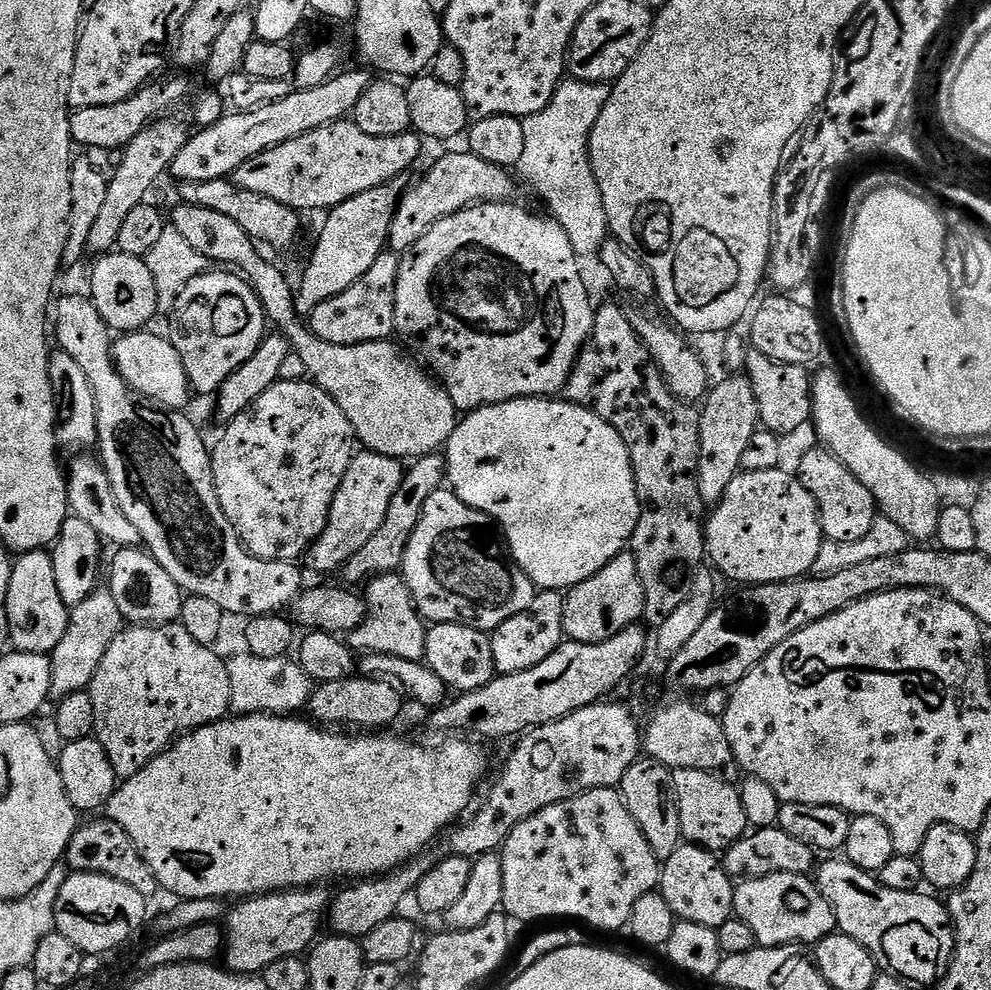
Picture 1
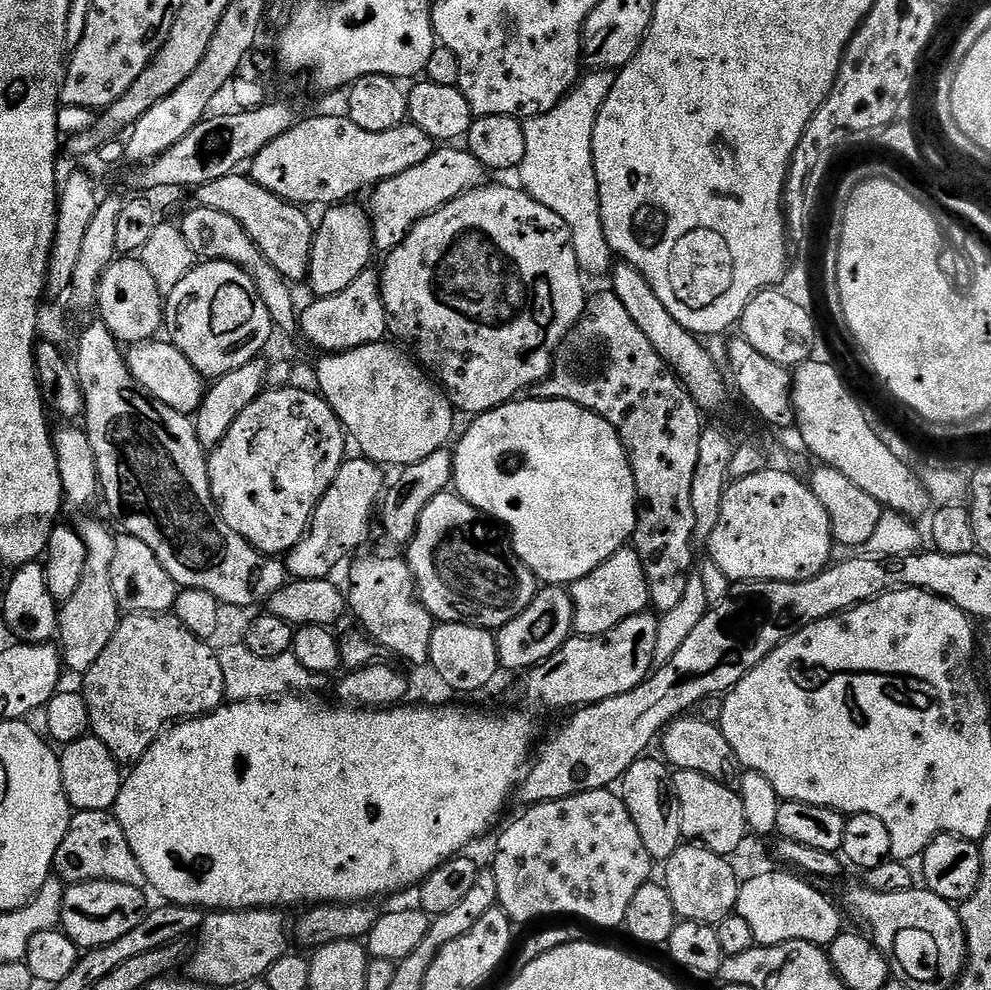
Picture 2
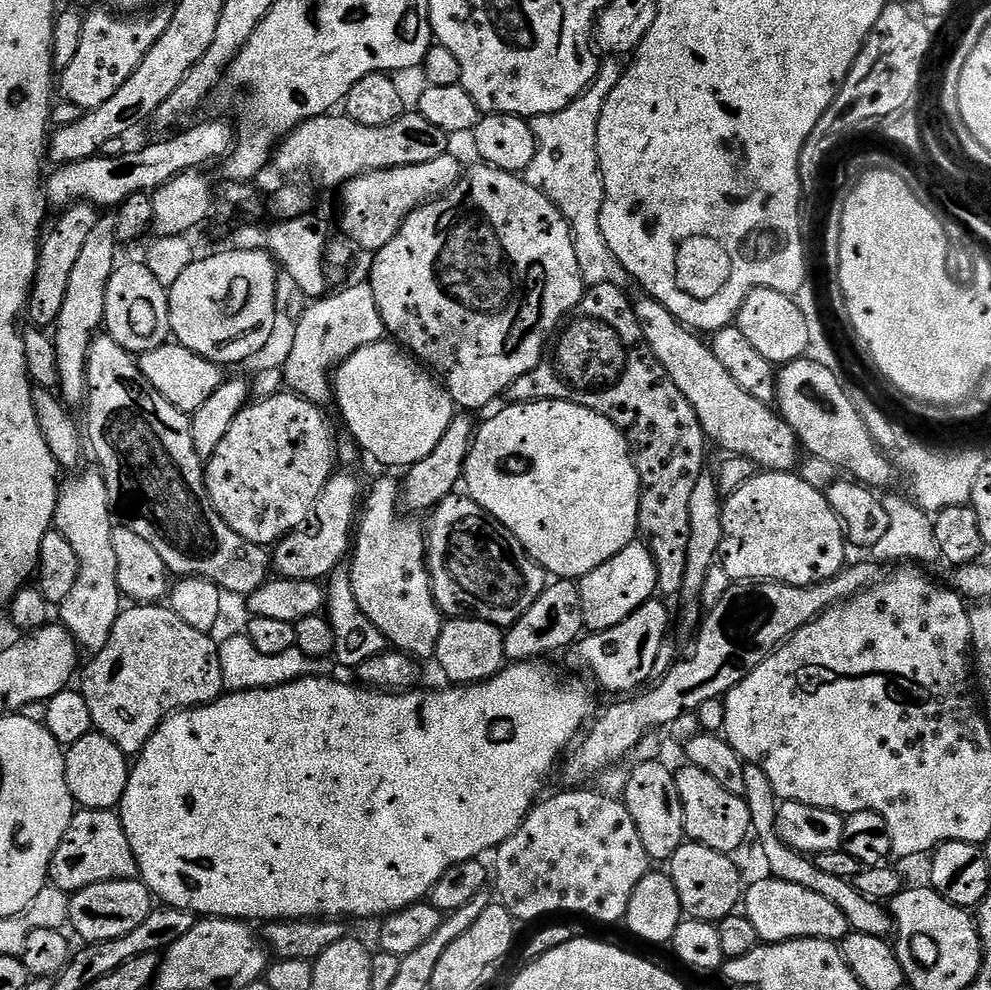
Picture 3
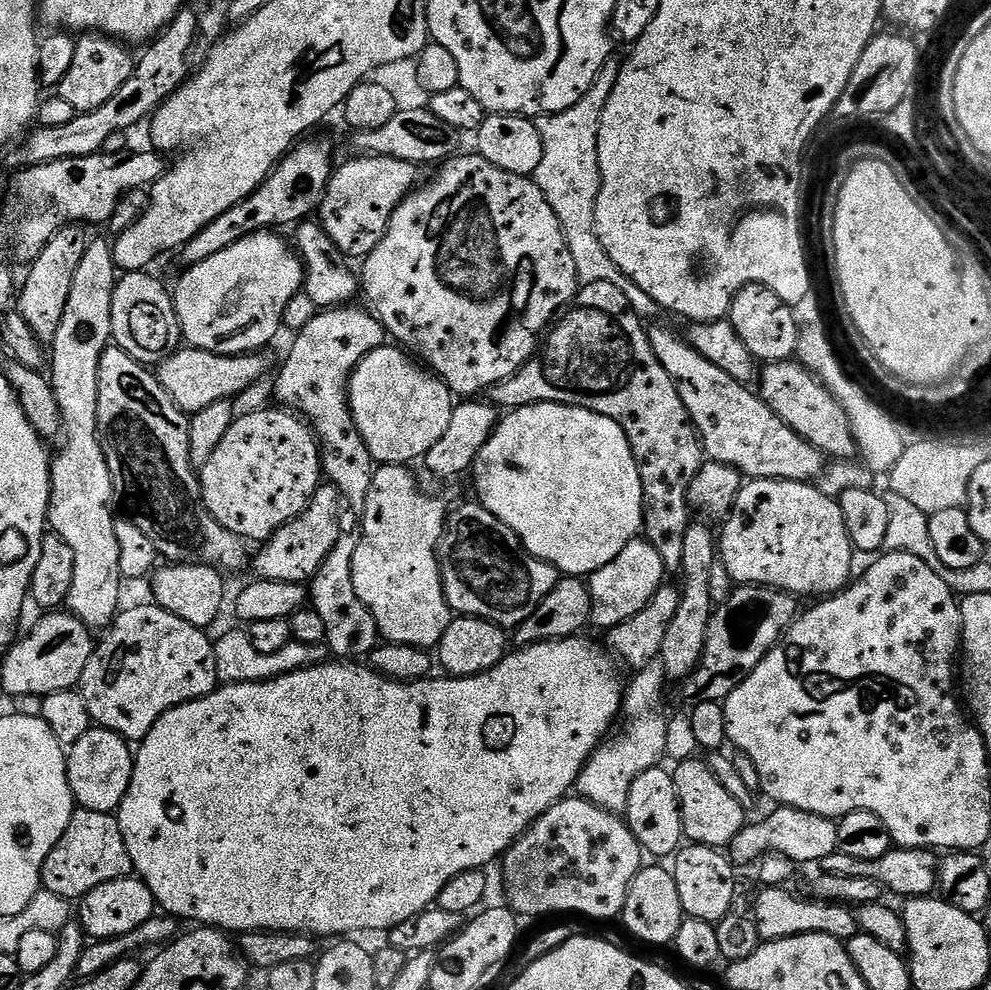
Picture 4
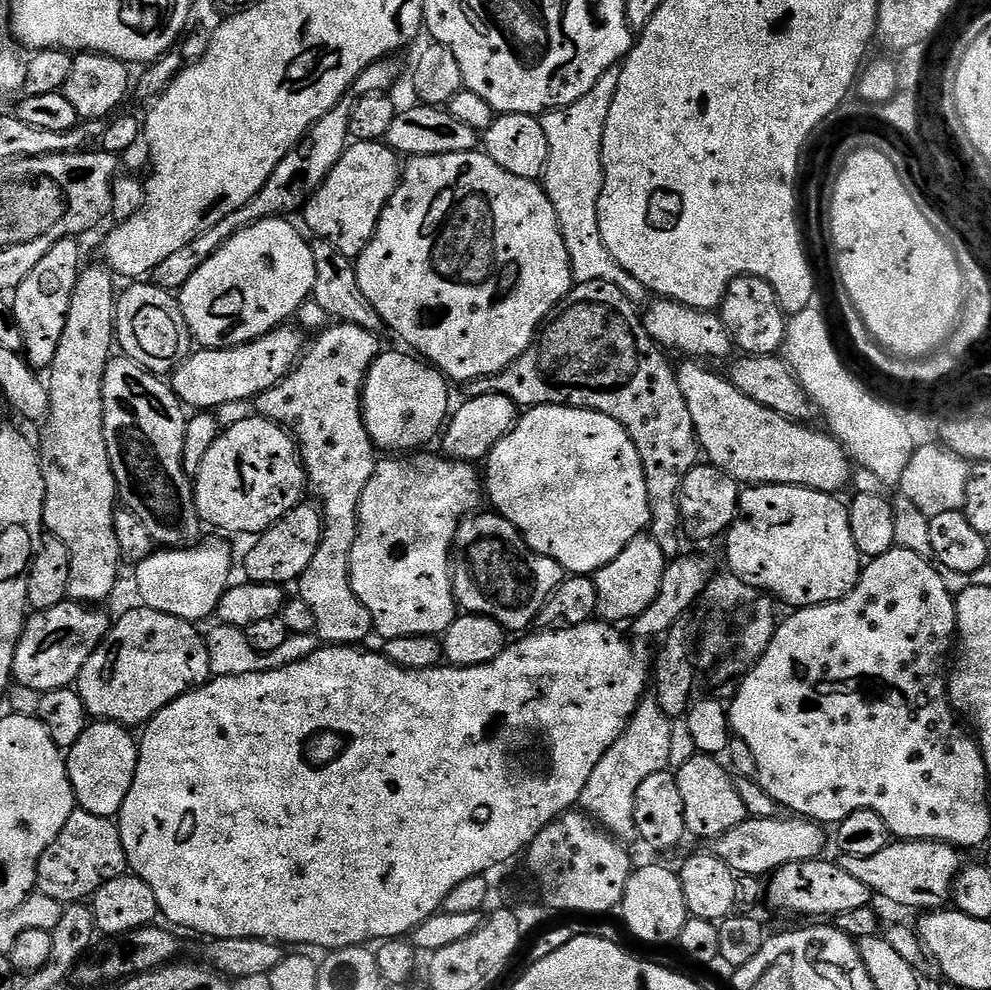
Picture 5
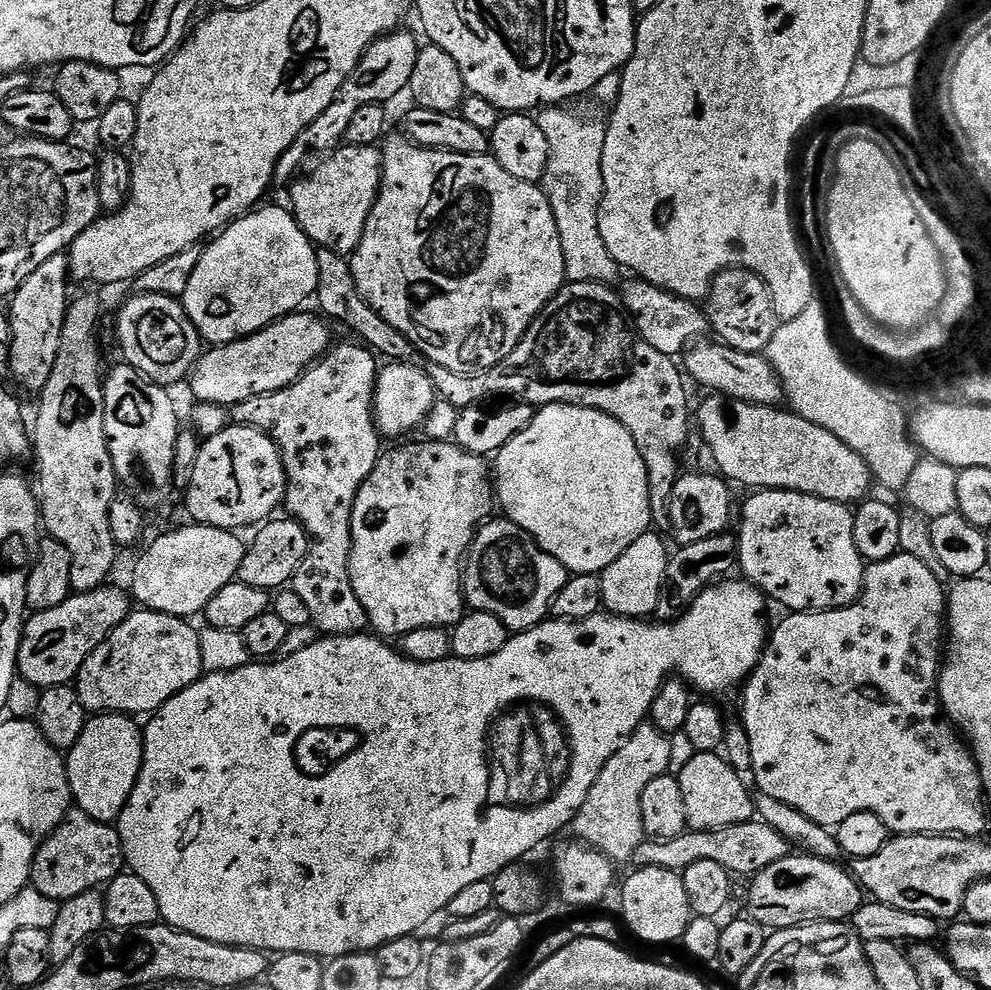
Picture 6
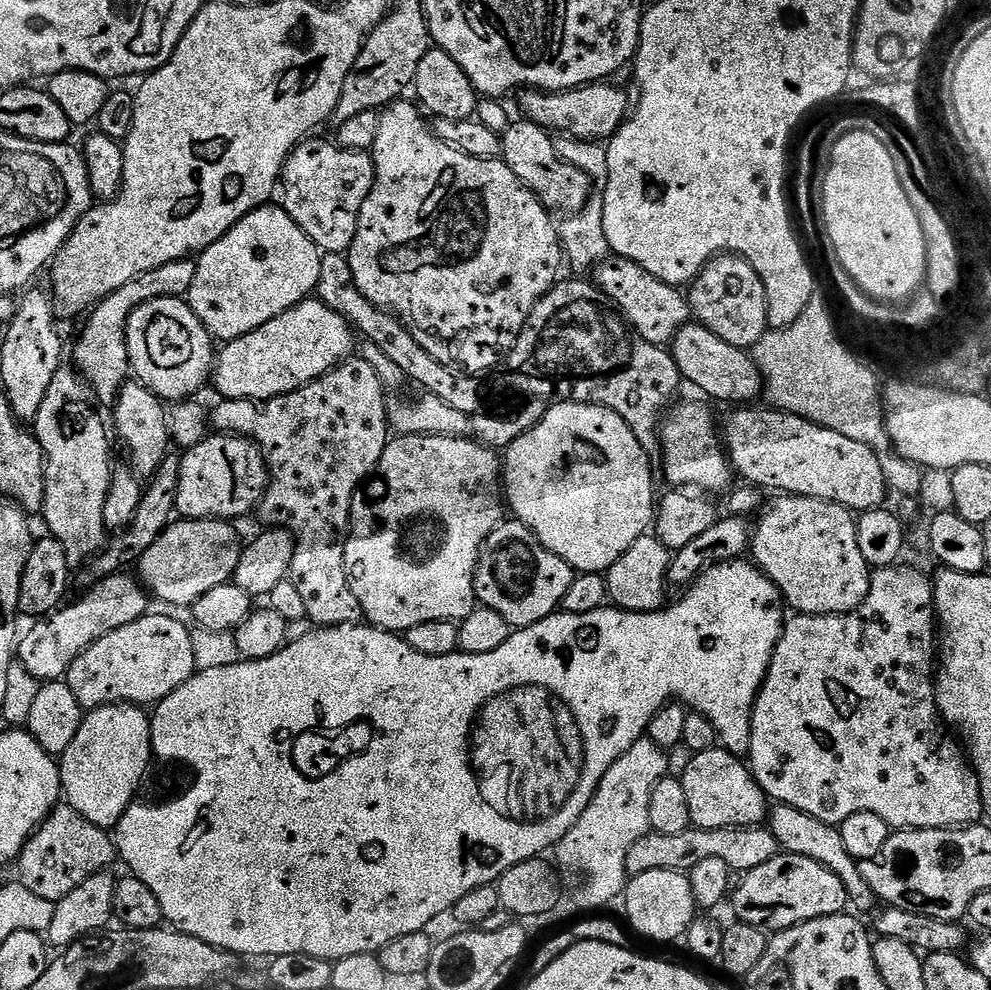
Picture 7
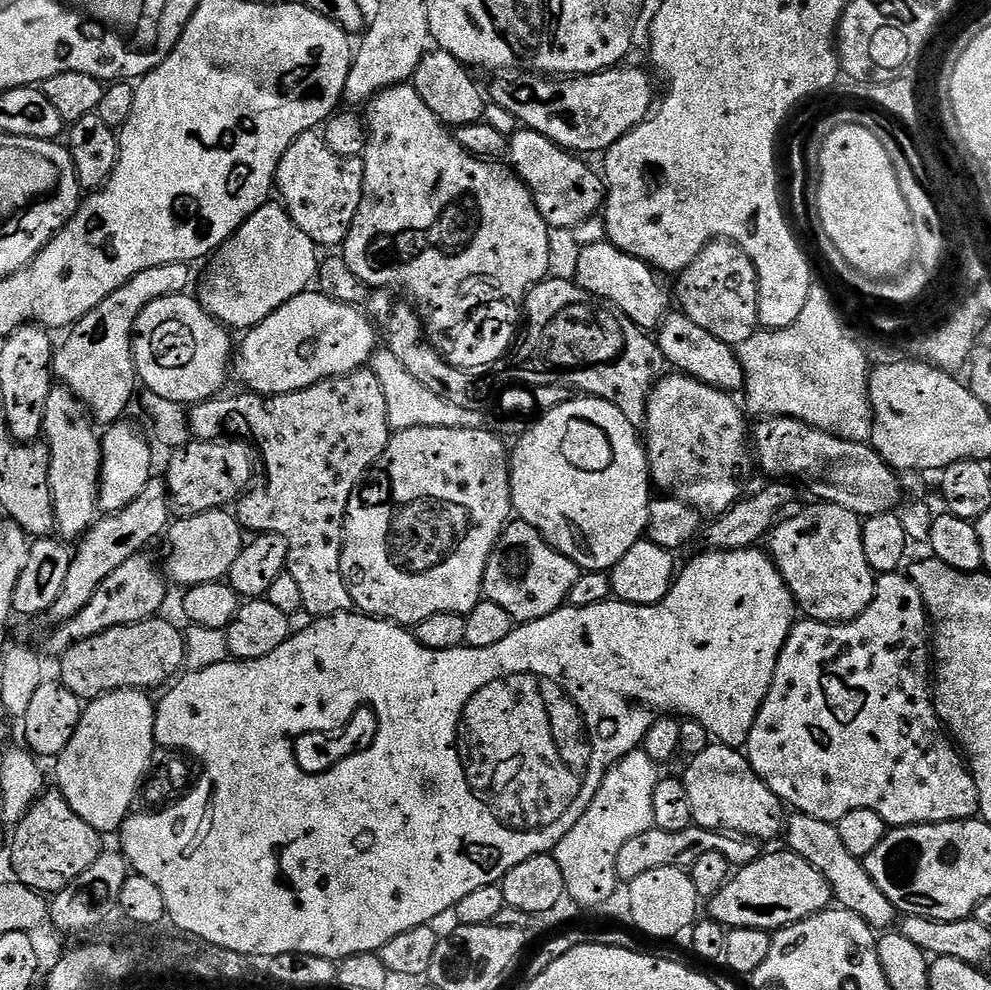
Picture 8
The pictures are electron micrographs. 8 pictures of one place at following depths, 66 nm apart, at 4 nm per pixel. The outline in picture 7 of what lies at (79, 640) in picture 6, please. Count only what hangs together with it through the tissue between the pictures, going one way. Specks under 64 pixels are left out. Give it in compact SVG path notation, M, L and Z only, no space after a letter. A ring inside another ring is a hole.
M135 575L105 576L95 581L92 589L81 600L65 603L55 612L37 619L28 633L18 640L18 660L36 679L36 682L51 682L67 677L70 666L90 645L98 642L98 638L106 638L118 626L130 626L138 618L149 615L149 593L143 583Z

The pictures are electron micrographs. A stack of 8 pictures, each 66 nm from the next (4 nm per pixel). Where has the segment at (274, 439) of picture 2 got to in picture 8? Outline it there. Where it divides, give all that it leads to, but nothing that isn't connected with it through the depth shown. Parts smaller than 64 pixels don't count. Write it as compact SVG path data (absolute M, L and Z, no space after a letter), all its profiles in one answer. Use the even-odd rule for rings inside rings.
M189 442L169 456L168 507L176 518L227 509L254 480L254 456L243 442Z

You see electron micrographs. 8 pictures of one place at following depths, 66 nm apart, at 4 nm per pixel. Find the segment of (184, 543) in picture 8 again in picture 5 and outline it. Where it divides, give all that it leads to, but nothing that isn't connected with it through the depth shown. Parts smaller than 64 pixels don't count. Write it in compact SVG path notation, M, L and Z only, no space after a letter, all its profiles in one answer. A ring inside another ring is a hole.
M206 540L193 544L191 548L161 547L153 550L141 564L135 565L139 603L150 610L193 622L201 622L207 616L215 617L218 602L222 602L222 594L233 579L232 548L220 540Z

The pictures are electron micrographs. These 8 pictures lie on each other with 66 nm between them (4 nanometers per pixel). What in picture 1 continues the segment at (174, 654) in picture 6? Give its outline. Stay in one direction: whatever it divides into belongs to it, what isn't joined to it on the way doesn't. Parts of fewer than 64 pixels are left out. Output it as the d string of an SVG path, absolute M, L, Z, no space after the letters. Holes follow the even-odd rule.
M178 622L171 624L141 624L139 626L125 627L110 642L110 650L106 650L102 662L98 662L98 670L94 674L92 683L86 691L90 694L90 702L94 702L94 738L106 750L106 758L110 758L110 766L114 766L114 774L121 781L128 780L142 766L149 764L160 752L167 750L168 745L173 743L181 734L191 732L193 728L201 728L207 724L213 724L215 720L223 720L229 715L232 703L230 702L230 674L225 657L216 653L215 647L198 642L194 634L186 634L186 630Z

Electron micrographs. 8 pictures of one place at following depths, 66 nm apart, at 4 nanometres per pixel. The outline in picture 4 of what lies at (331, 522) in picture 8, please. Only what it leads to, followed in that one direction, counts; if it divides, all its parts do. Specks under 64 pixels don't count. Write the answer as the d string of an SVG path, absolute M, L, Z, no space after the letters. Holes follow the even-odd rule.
M345 306L343 308L329 308L315 313L313 320L304 324L304 329L296 336L292 349L288 352L288 361L280 368L280 373L274 376L275 403L299 414L310 425L318 437L322 449L322 472L331 483L340 491L343 503L356 518L363 517L364 503L370 490L374 461L363 441L355 424L354 414L351 412L351 402L348 397L348 388L352 372L368 354L386 344L384 325L376 319L371 311ZM342 534L338 538L334 550L330 550L330 554L326 554L326 562L322 562L322 566L313 574L310 581L310 606L322 617L322 623L326 625L324 643L328 645L329 653L336 658L367 657L378 643L374 614L370 614L370 610L366 610L362 598L358 598L358 590L354 590L354 570L352 567L354 566L354 550L358 550L359 541L359 535Z

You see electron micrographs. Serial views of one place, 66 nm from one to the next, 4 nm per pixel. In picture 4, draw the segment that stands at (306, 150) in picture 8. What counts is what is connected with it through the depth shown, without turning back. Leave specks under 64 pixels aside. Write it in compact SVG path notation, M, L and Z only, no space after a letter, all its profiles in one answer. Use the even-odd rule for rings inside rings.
M356 154L353 157L353 160L346 161L341 168L339 165L333 171L330 182L326 186L326 194L320 203L318 222L324 227L326 234L330 234L330 242L334 242L334 246L338 246L341 256L363 258L371 254L374 246L378 246L378 242L382 242L382 238L388 232L394 210L398 210L402 201L417 187L416 172L418 172L418 168L417 165L393 156Z

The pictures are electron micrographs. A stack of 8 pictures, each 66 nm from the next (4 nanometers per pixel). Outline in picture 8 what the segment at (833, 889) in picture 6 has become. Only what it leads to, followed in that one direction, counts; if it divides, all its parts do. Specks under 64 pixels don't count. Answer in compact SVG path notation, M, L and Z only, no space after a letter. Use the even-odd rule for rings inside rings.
M781 850L763 853L754 863L737 869L707 903L709 917L725 928L766 929L771 932L825 911L833 901L829 883L800 855Z

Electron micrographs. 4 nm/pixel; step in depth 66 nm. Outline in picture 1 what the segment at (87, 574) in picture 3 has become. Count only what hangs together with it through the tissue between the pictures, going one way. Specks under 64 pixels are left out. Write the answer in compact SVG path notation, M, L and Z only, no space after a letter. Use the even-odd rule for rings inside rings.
M107 586L97 587L95 592L82 598L82 602L71 605L69 622L62 640L50 653L50 692L49 697L59 702L70 694L83 692L92 683L98 670L98 662L110 650L110 642L122 630L122 617L118 610L118 602L114 602L114 594Z

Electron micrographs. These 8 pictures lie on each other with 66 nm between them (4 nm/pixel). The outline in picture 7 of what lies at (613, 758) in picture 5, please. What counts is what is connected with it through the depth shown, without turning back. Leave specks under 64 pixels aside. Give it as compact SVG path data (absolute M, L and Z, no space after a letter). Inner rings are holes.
M642 739L634 742L610 770L598 782L594 790L594 798L590 798L590 806L582 810L578 822L570 826L570 830L557 842L554 849L554 864L563 875L568 875L570 879L576 880L577 888L573 890L572 896L576 899L576 904L580 908L604 908L607 904L612 904L621 899L624 889L628 887L630 879L626 870L626 854L638 838L642 838L650 831L650 794L654 794L654 786L666 775L668 752L658 747L653 740Z

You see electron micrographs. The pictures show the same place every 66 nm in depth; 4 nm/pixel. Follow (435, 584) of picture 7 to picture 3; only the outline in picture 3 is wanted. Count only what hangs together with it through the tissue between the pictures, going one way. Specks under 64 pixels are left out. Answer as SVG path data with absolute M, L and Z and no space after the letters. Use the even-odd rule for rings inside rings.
M376 480L372 489L367 489L362 511L358 516L358 527L354 532L354 547L350 552L350 575L354 586L354 598L358 598L358 606L362 606L362 614L378 626L385 641L397 652L407 652L417 661L431 661L436 654L438 634L442 630L445 617L436 605L432 593L432 580L428 576L426 559L426 532L416 518L402 514L400 506L400 489L395 480Z

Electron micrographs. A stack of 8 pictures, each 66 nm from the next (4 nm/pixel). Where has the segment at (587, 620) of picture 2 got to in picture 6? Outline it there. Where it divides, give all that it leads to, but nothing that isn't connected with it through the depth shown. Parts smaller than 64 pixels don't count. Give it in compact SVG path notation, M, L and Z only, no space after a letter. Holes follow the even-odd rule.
M648 531L638 538L604 572L599 573L602 586L604 608L614 616L631 616L633 618L648 618L653 615L658 606L658 598L666 587L668 579L668 558L670 548L664 545L664 540L655 531Z

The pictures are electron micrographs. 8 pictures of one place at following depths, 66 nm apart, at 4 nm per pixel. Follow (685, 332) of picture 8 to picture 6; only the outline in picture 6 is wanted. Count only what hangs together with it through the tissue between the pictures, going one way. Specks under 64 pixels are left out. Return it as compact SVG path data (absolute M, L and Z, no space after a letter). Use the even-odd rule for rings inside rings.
M708 342L693 344L682 356L683 371L693 385L701 384L708 388L704 390L717 396L729 396L732 400L767 408L779 405L785 399L784 387L780 385L778 374L770 366L767 355L734 350L723 342L704 343Z

